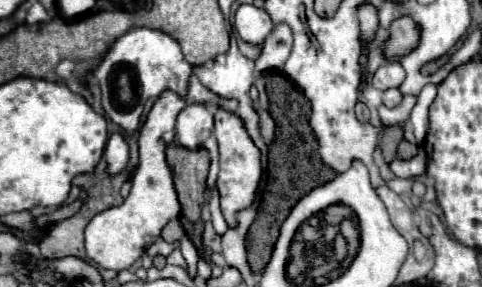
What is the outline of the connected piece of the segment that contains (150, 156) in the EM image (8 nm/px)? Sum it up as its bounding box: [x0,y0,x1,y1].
[86,89,188,271]

